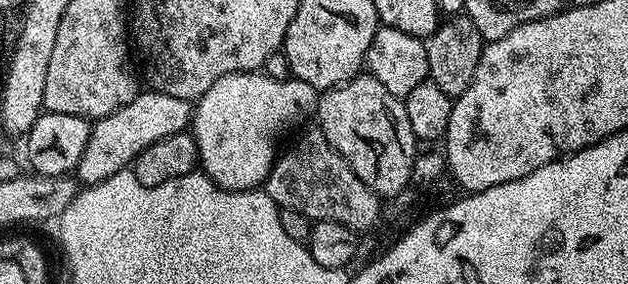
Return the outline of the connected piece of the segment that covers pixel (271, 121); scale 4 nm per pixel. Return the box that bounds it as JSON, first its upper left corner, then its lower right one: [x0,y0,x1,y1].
[190,70,317,191]

